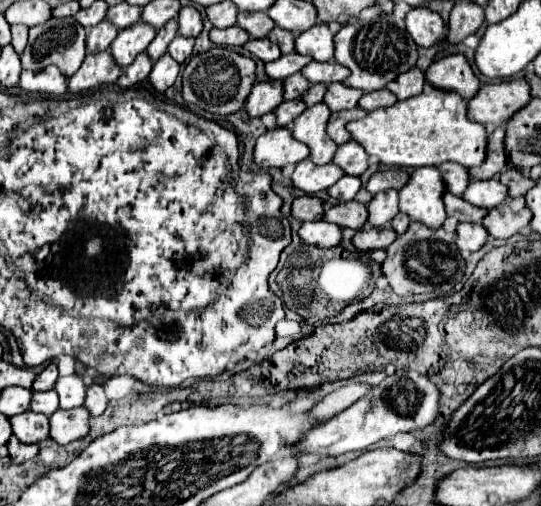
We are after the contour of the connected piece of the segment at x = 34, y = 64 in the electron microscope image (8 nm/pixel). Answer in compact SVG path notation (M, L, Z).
M71 16L69 18L49 18L45 24L29 28L29 44L25 52L21 54L23 68L37 72L49 64L55 64L55 66L61 66L61 70L65 70L67 76L71 76L73 72L77 72L77 68L81 66L87 54L85 38L87 38L87 30L81 24L77 24Z

